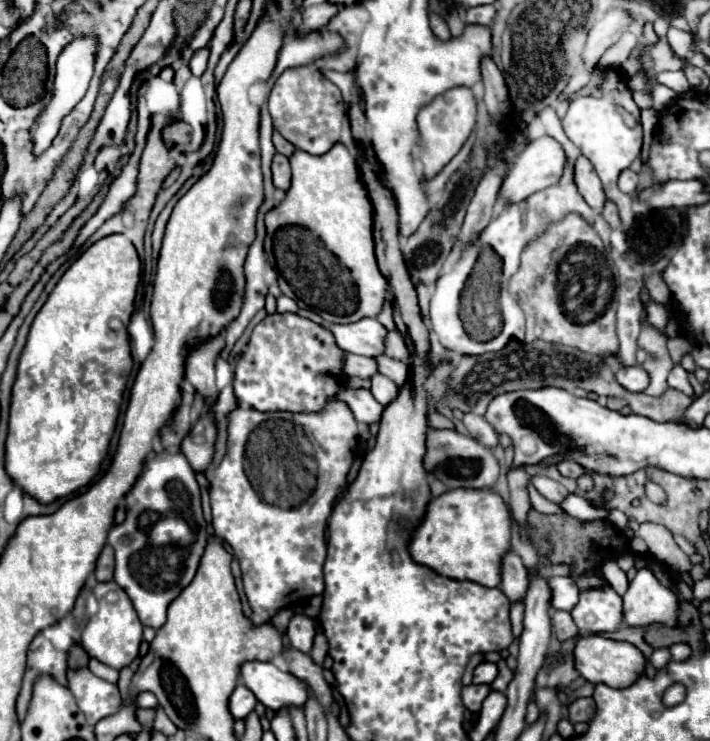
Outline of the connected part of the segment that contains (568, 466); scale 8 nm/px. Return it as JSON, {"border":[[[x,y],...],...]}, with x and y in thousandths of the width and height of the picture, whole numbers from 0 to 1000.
{"border":[[[789,622],[789,625],[786,625],[786,633],[789,633],[789,638],[792,638],[794,644],[808,644],[808,646],[825,638],[823,630],[817,630],[817,628],[808,625],[808,622]]]}

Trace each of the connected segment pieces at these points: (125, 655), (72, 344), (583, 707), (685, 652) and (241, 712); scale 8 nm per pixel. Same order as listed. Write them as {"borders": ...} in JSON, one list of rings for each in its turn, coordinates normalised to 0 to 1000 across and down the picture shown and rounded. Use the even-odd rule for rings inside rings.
{"borders":[[[[138,787],[132,803],[141,814],[141,822],[132,833],[124,835],[121,846],[115,849],[115,870],[127,881],[127,887],[135,887],[138,892],[161,903],[172,903],[194,887],[194,873],[200,865],[200,841],[192,830],[192,822],[186,819],[186,811],[180,808],[180,803],[175,803],[175,795],[166,787]]],[[[152,317],[127,331],[113,350],[99,358],[48,428],[17,525],[8,636],[17,649],[34,660],[34,665],[51,671],[56,679],[73,679],[82,671],[121,657],[141,636],[141,628],[152,611],[166,568],[172,530],[189,493],[180,436],[189,420],[197,363],[200,358],[189,331],[175,317]]],[[[823,941],[823,943],[811,943],[803,951],[803,973],[814,976],[814,973],[831,973],[839,962],[839,949],[834,941]]],[[[952,868],[952,870],[944,870],[944,887],[946,892],[963,892],[975,884],[975,876],[966,870],[966,868]]],[[[335,924],[324,941],[324,962],[330,970],[344,970],[361,954],[361,949],[363,943],[355,938],[355,933],[349,933],[344,924]]]]}

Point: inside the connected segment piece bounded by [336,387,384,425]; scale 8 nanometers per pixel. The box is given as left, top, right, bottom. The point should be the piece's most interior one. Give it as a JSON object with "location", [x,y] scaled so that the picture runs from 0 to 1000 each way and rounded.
{"location":[515,553]}

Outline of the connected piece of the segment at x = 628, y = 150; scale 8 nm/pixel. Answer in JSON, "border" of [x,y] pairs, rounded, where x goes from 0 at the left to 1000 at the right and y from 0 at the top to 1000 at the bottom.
{"border":[[[856,93],[851,96],[851,112],[845,115],[845,131],[808,131],[803,136],[803,144],[792,161],[792,171],[803,190],[817,198],[820,209],[831,215],[837,223],[848,250],[851,260],[862,274],[868,274],[876,296],[879,314],[887,312],[887,306],[896,298],[896,287],[890,285],[893,266],[876,260],[868,250],[870,236],[887,225],[887,220],[901,212],[904,204],[904,169],[901,169],[901,147],[890,134],[890,123],[885,117],[885,104],[873,99],[873,93]]]}

